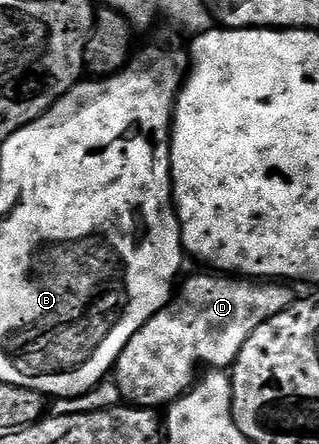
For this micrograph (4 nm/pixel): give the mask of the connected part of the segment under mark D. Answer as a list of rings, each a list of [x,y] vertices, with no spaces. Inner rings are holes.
[[[230,274],[210,275],[214,276],[190,276],[186,281],[183,279],[170,303],[161,308],[147,324],[140,326],[140,330],[132,334],[128,346],[124,346],[120,358],[114,363],[112,380],[118,385],[121,399],[127,405],[158,410],[161,404],[173,404],[190,391],[199,375],[198,367],[201,364],[207,364],[205,367],[210,370],[229,369],[236,362],[244,342],[252,338],[252,330],[256,330],[256,326],[264,326],[268,318],[276,318],[276,314],[296,303],[296,295],[290,289],[293,287],[282,282],[255,282]]]

